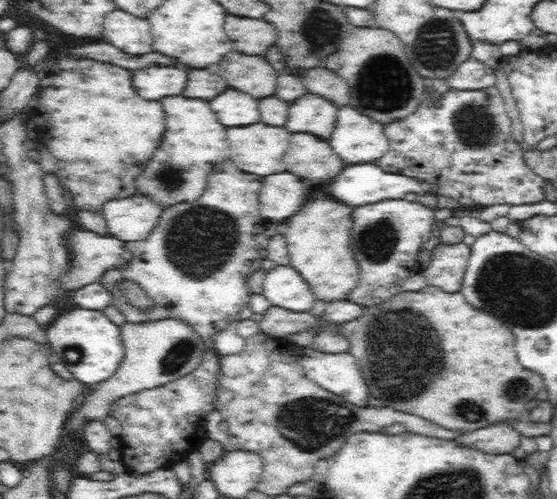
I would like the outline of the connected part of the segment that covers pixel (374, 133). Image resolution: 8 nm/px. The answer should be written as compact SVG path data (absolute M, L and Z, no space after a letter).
M350 106L338 109L335 131L328 142L337 157L353 165L373 163L389 149L383 125Z

